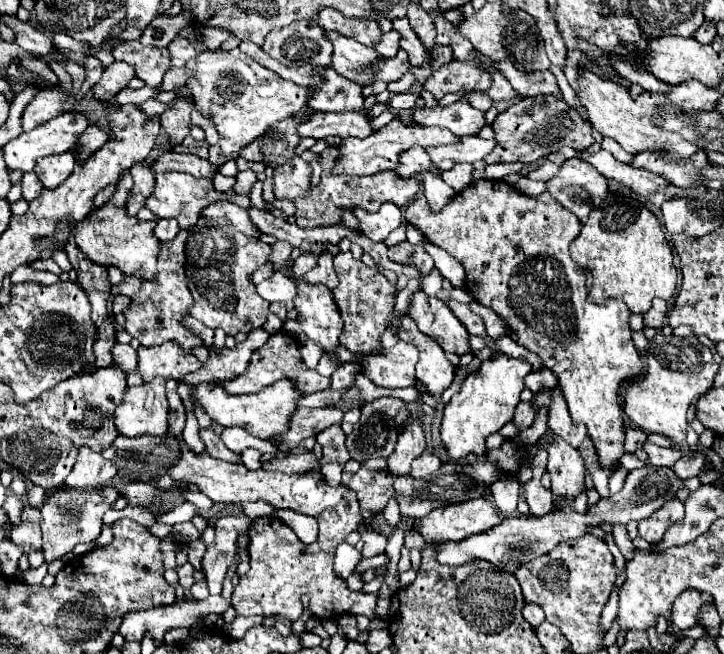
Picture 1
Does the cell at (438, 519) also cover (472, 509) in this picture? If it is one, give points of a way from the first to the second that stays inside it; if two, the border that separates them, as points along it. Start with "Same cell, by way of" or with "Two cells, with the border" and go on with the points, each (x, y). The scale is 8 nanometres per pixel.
Same cell, by way of (439, 520)

